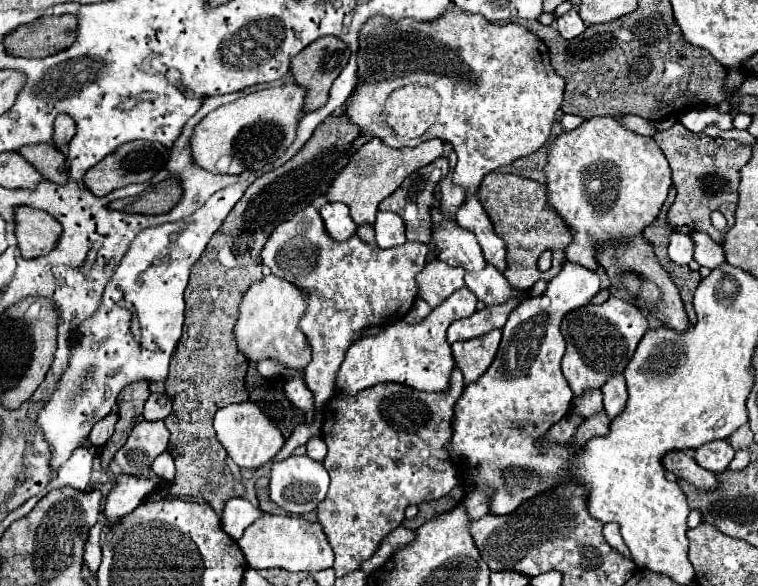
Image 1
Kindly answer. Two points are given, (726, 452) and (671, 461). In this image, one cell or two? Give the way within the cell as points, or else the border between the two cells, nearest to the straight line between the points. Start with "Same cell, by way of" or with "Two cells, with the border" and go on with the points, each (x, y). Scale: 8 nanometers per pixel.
Two cells, with the border (692, 452), (696, 462), (702, 468), (717, 473)

